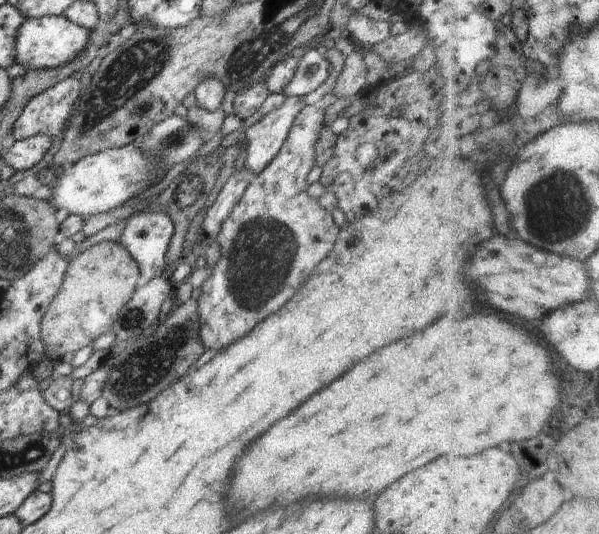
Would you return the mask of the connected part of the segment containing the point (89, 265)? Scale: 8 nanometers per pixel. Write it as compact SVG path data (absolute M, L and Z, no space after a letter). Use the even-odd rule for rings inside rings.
M103 241L87 249L85 252L80 253L74 259L69 262L65 277L59 291L56 293L54 300L50 303L48 310L44 313L44 316L41 320L41 341L44 343L44 346L47 348L48 356L54 358L61 358L66 354L66 352L76 352L84 346L90 346L93 342L103 334L110 332L112 325L116 322L117 314L128 304L128 301L131 299L131 296L136 292L136 289L142 283L141 272L139 271L139 266L136 264L136 261L130 256L130 253L118 242L118 241Z

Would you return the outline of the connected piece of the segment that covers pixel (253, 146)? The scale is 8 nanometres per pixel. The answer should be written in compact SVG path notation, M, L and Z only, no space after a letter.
M285 97L280 106L264 115L260 121L244 132L247 140L245 166L254 175L262 172L262 169L278 154L294 119L306 106L302 97Z

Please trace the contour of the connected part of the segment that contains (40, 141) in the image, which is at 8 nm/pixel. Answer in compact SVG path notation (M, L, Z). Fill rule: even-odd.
M36 135L23 141L15 141L2 159L15 172L30 170L44 158L44 154L52 146L51 140L49 136Z

